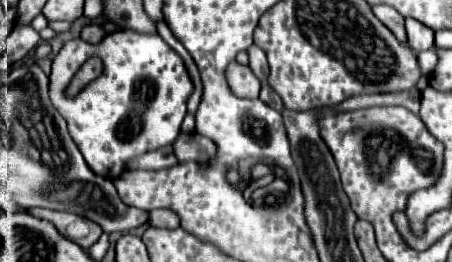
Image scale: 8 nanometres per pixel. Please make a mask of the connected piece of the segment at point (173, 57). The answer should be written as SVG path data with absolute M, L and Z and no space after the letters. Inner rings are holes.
M134 30L112 32L104 36L102 42L98 44L88 44L80 38L66 42L52 62L50 84L48 84L50 100L54 108L62 114L62 118L68 122L68 132L72 140L76 142L78 150L82 152L86 164L96 174L112 178L112 180L124 172L124 166L130 158L156 150L160 146L168 146L176 140L176 136L180 134L180 124L186 116L186 100L192 94L192 88L194 86L190 82L190 76L184 68L182 58L158 34L138 34ZM90 56L102 58L104 62L102 76L90 82L76 98L66 98L64 90L68 82Z

